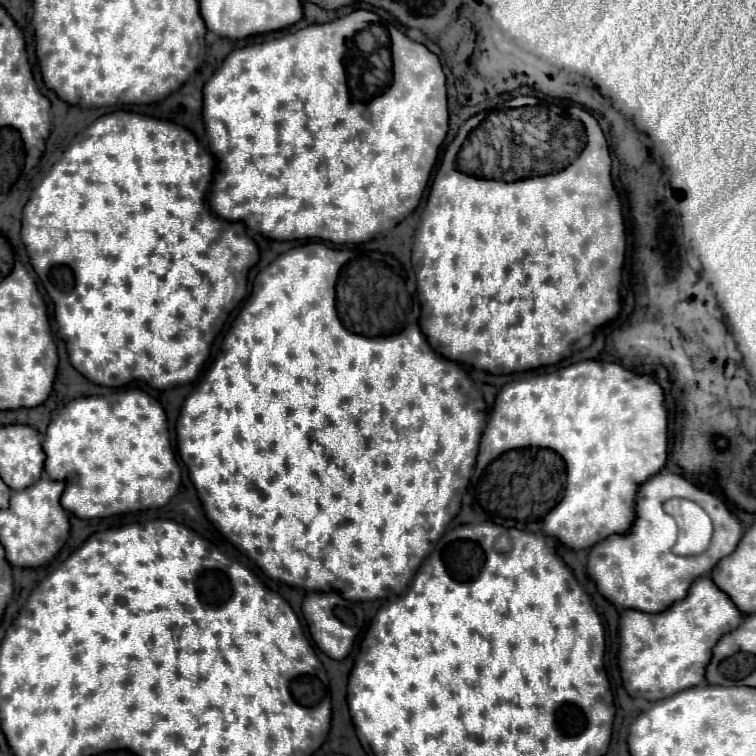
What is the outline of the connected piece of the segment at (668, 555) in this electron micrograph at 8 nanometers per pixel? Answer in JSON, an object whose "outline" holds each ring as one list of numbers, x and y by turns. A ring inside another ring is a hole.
{"outline":[[672,472,656,474,646,480,646,484,642,484,638,490,636,508,636,522,626,536,610,536,598,542,588,554,586,576,596,584,596,590,616,608,630,608,640,612,666,610,670,604,674,604,674,600,682,600,682,596,686,596,688,586,696,578,706,576,720,558,734,552,742,536,740,522,720,498,696,488],[674,496,696,502,700,508,706,508,706,514,710,520,714,520,714,540,710,542,710,548,698,556,674,556,674,552,670,552,670,516,662,512,662,504]]}

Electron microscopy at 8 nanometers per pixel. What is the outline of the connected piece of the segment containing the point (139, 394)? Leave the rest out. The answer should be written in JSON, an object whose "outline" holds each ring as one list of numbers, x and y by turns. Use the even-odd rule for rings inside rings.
{"outline":[[124,388,108,396,76,398,68,402,44,434,44,470,52,480,76,476,62,494,62,508,92,520,164,506,180,486,180,466,174,458,162,406,138,388]]}

